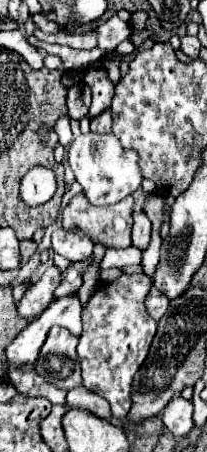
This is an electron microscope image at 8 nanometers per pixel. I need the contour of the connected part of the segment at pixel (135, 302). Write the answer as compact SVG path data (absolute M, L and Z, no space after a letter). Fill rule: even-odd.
M121 274L115 282L99 286L83 308L83 334L77 350L83 368L83 386L103 396L111 404L113 418L125 428L135 428L139 436L165 428L159 416L143 420L141 424L127 422L127 412L131 408L131 382L147 358L157 328L157 322L145 310L145 296L149 294L149 288L151 280L145 274Z

